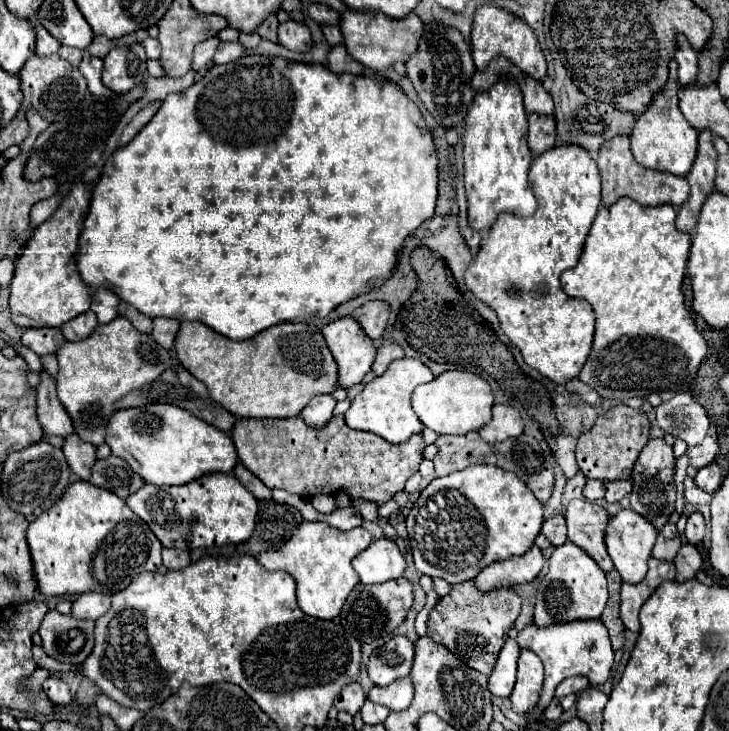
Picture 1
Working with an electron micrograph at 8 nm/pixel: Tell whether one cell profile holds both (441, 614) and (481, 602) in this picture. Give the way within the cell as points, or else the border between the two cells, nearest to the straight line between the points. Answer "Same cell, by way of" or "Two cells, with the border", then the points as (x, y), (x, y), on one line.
Same cell, by way of (477, 605)

